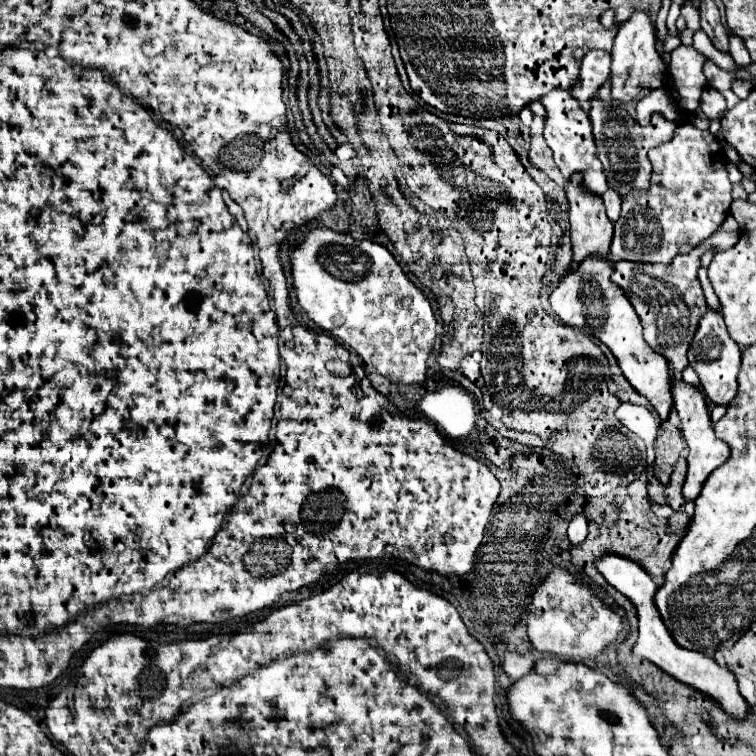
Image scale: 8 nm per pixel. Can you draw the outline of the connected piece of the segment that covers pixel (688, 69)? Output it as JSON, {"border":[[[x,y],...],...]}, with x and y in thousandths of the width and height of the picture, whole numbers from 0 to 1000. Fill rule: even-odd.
{"border":[[[902,58],[888,69],[885,116],[903,148],[918,148],[926,139],[927,119],[935,114],[930,98],[933,79],[917,61]]]}

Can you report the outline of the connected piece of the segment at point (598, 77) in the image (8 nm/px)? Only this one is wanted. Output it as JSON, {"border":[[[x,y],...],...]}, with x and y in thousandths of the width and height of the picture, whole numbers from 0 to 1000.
{"border":[[[779,66],[771,74],[769,98],[766,98],[755,124],[766,135],[779,132],[790,122],[790,116],[806,103],[806,93],[808,93],[808,71],[800,66]]]}

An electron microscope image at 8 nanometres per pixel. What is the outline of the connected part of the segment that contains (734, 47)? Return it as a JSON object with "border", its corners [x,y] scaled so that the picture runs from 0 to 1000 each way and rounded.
{"border":[[[964,48],[964,71],[970,74],[970,79],[972,79],[978,87],[988,87],[988,85],[993,82],[991,69],[988,69],[983,53],[978,53],[978,48]]]}

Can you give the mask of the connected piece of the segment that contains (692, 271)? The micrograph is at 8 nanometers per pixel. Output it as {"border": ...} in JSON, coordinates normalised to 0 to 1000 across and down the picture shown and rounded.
{"border":[[[954,303],[925,325],[919,325],[914,333],[893,339],[893,344],[885,352],[813,347],[813,360],[811,360],[808,370],[824,381],[827,392],[840,405],[840,410],[848,421],[848,429],[851,429],[853,452],[866,466],[880,471],[890,481],[890,489],[896,495],[911,481],[909,463],[911,463],[911,455],[922,437],[922,426],[935,410],[935,399],[933,399],[927,376],[922,370],[925,341],[935,331],[960,332],[972,325],[975,317],[978,317],[978,307],[962,307]]]}

